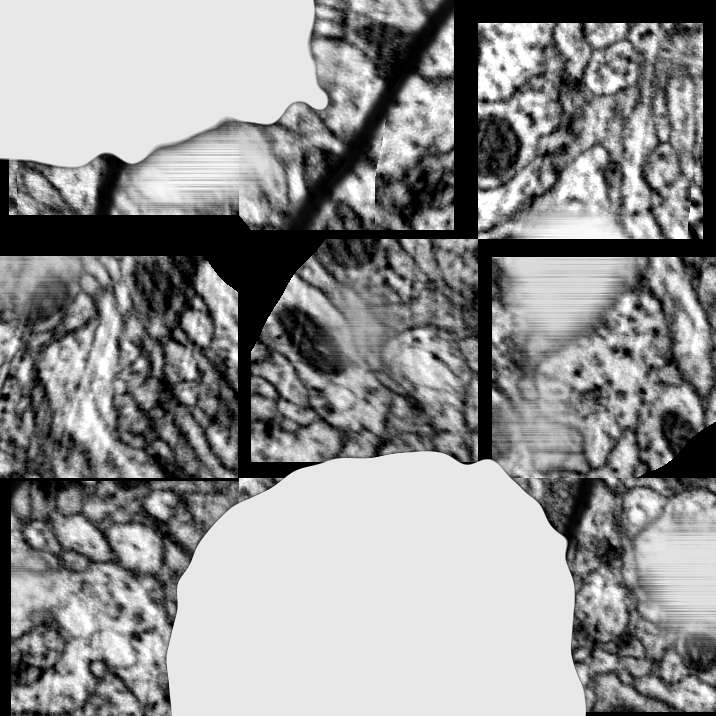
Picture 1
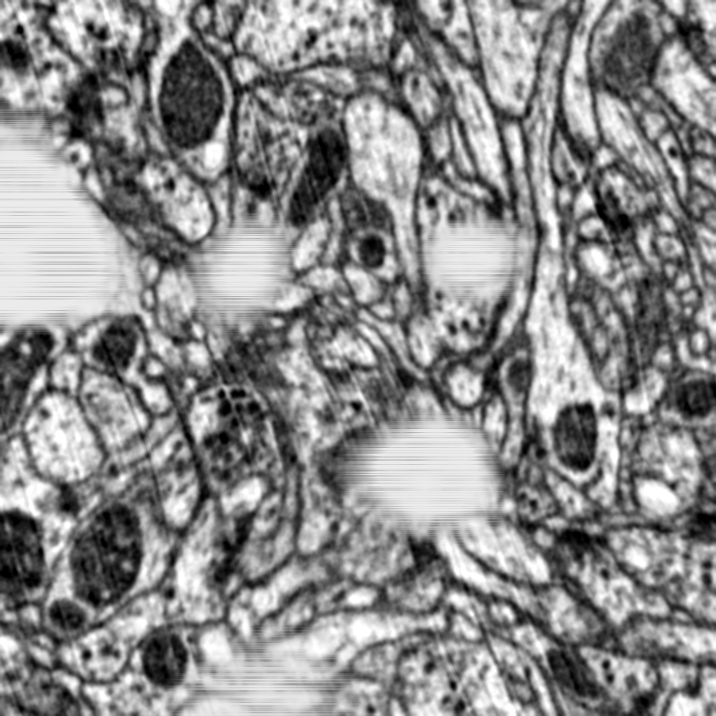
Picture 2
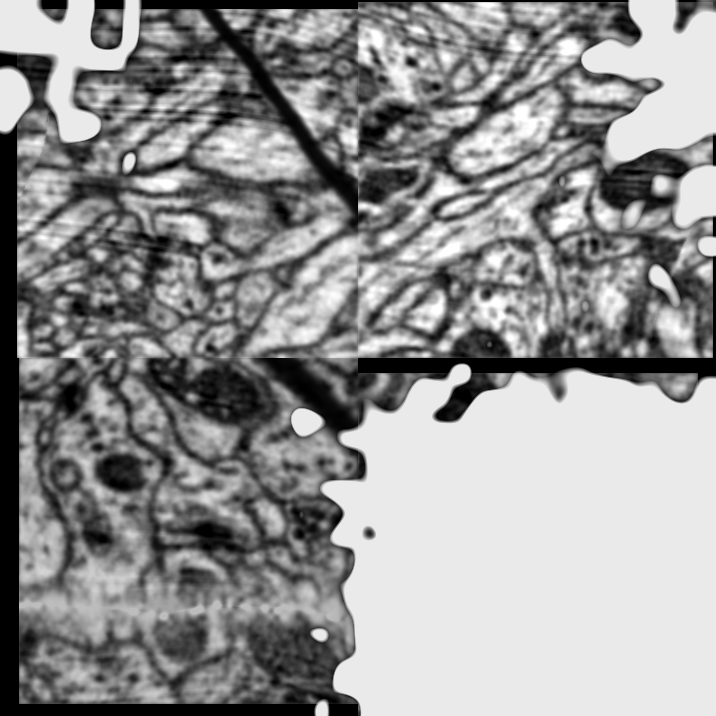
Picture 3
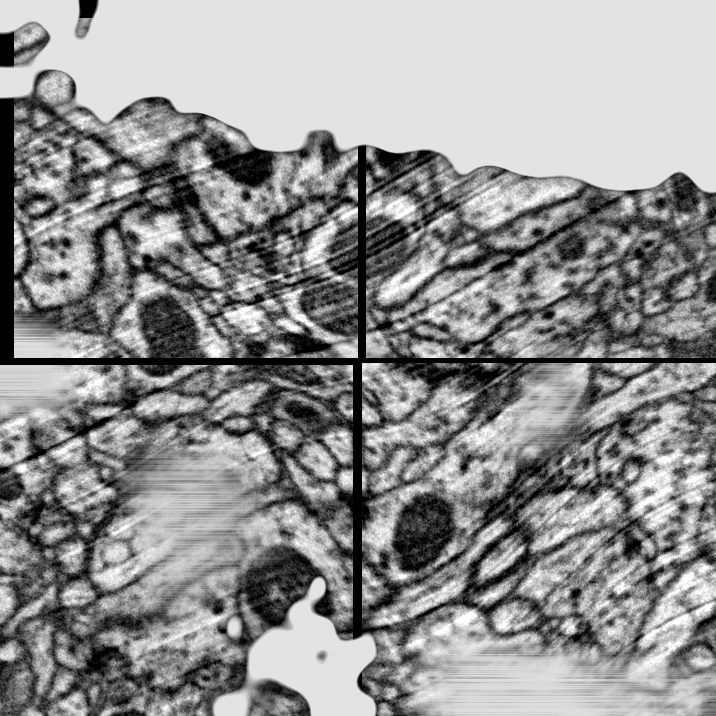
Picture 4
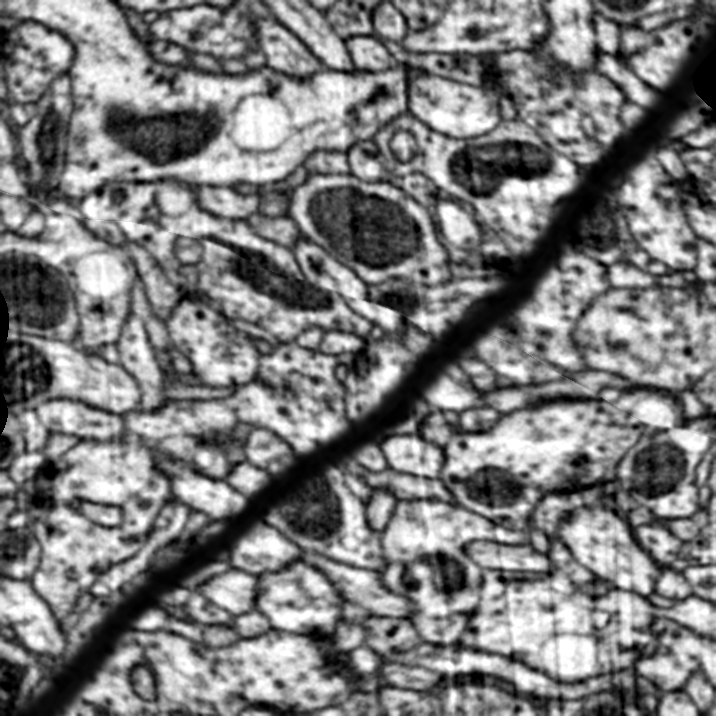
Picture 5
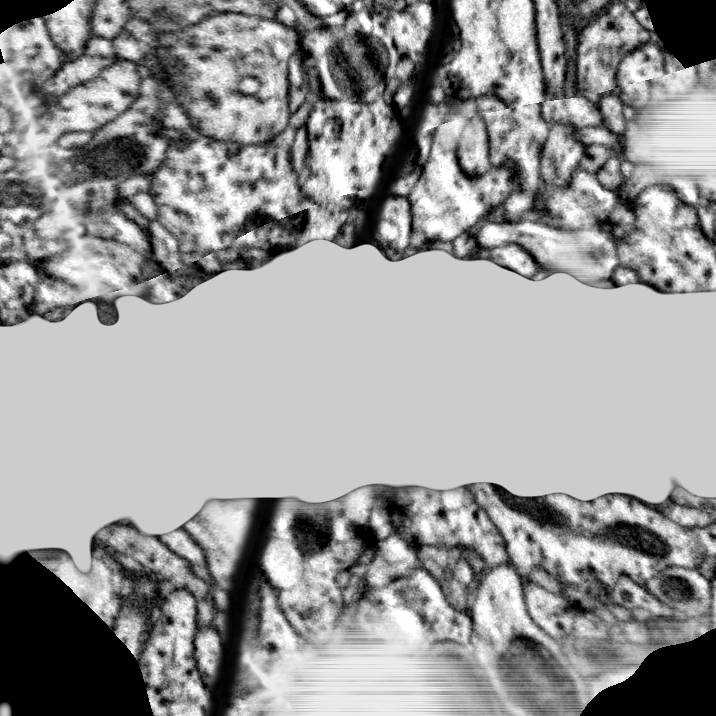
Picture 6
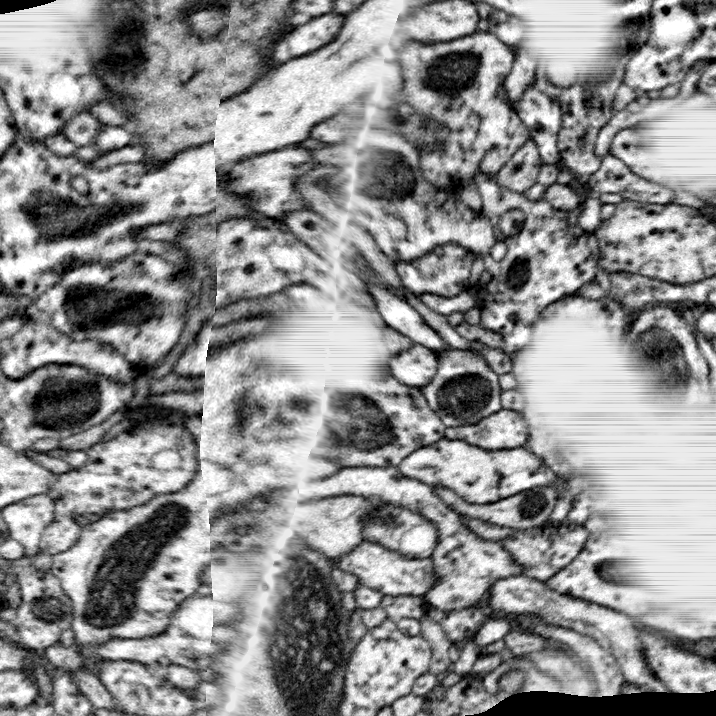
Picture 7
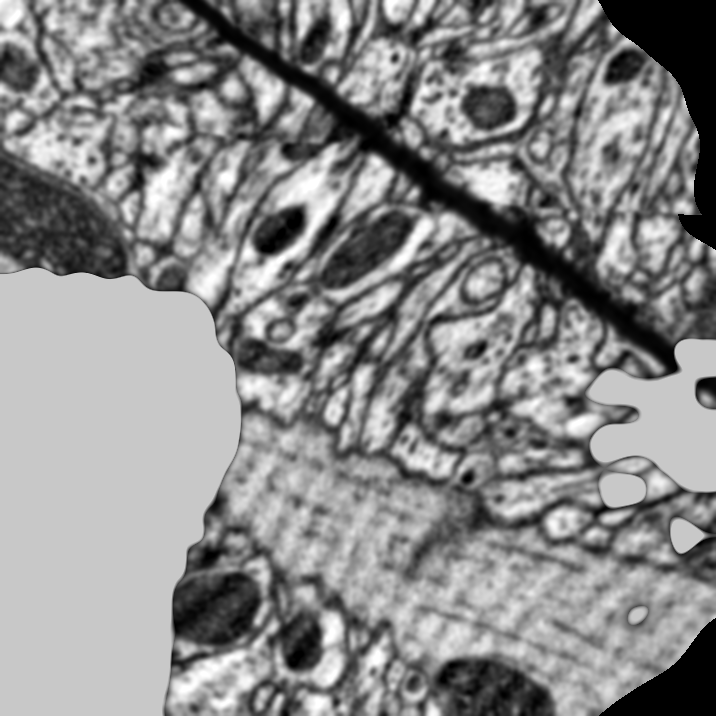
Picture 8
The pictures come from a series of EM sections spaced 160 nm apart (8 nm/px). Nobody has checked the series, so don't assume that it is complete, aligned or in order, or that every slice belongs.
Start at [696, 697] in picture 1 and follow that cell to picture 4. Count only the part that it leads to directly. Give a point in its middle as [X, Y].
[428, 352]

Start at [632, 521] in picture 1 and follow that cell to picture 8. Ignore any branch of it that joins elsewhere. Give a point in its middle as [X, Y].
[376, 173]

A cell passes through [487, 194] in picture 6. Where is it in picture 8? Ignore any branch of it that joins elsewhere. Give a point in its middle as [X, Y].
[283, 235]

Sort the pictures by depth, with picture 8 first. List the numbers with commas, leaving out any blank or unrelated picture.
8, 7, 6, 5, 4, 3, 2, 1

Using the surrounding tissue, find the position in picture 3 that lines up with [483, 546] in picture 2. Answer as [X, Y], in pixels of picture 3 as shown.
[541, 94]

